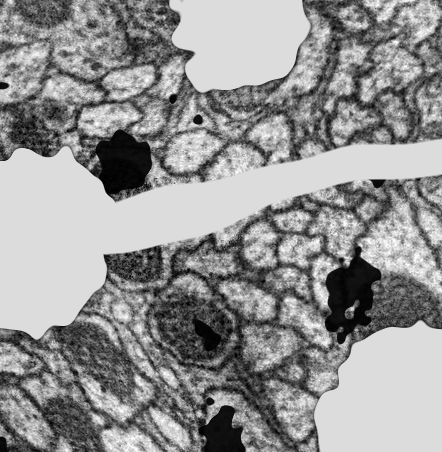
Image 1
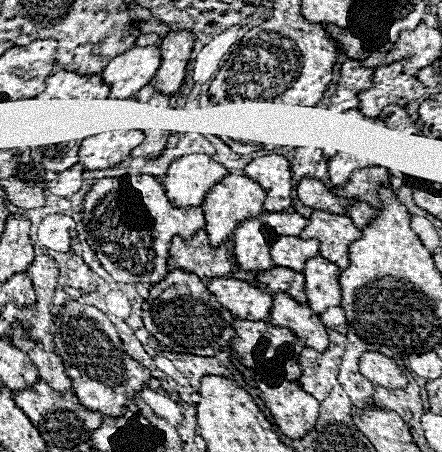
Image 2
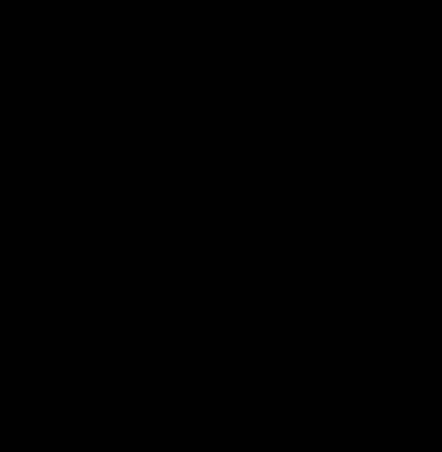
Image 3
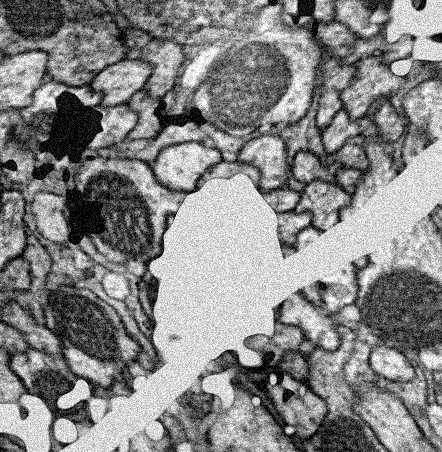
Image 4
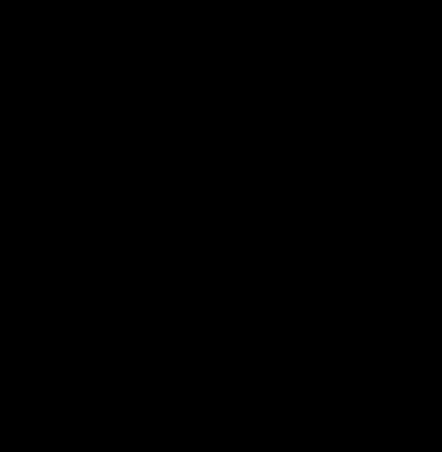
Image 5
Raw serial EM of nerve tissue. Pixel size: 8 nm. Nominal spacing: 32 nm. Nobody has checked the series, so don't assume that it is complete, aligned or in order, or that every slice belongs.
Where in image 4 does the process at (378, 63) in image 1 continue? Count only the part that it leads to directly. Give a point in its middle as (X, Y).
(372, 80)

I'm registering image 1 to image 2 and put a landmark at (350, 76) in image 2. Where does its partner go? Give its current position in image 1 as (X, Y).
(345, 56)

